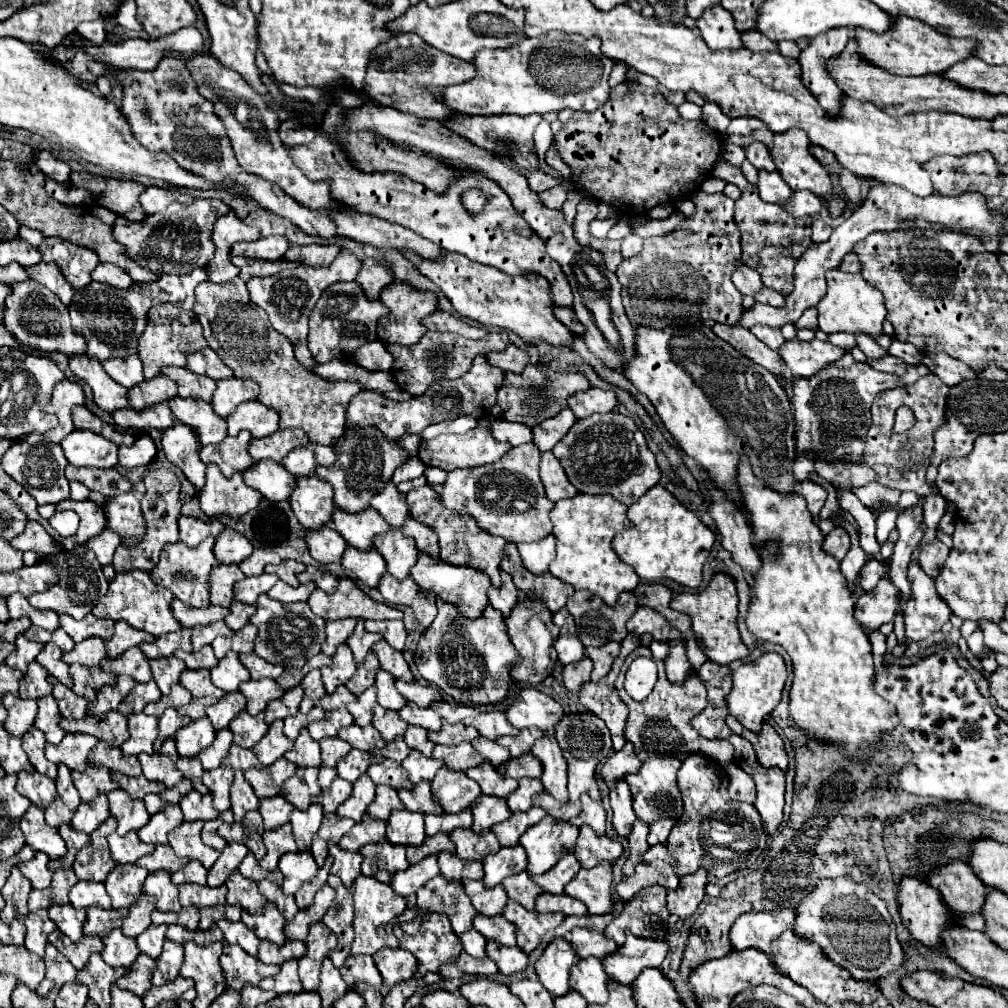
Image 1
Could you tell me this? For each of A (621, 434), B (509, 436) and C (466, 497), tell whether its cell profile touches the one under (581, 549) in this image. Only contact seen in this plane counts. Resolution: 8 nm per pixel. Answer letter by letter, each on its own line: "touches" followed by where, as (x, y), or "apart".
A: touches (605, 493)
B: apart
C: touches (551, 519)

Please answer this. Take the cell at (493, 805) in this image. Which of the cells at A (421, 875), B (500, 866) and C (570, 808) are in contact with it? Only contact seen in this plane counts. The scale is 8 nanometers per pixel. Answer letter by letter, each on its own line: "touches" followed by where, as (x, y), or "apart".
A: apart
B: apart
C: apart

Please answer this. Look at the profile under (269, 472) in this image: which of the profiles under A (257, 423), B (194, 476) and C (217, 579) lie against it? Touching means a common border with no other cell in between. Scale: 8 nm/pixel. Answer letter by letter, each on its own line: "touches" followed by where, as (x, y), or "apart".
A: apart
B: apart
C: apart

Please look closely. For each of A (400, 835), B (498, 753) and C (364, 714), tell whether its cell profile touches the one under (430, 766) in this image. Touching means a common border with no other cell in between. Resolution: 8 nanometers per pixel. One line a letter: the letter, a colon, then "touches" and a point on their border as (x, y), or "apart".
A: apart
B: apart
C: apart

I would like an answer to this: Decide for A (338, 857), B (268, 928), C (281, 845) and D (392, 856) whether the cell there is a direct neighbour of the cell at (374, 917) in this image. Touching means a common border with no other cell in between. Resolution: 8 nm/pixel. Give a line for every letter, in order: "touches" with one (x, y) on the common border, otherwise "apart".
A: touches (354, 880)
B: apart
C: apart
D: touches (375, 878)

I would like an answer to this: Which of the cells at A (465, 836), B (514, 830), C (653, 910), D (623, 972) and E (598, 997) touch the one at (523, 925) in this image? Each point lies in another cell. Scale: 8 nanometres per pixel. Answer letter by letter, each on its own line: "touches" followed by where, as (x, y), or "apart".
A: apart
B: apart
C: apart
D: apart
E: apart

